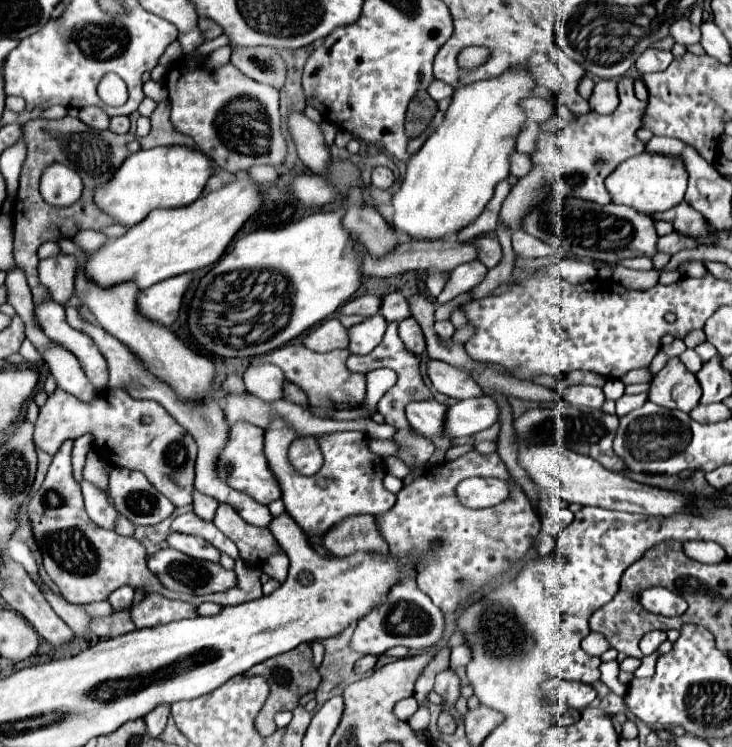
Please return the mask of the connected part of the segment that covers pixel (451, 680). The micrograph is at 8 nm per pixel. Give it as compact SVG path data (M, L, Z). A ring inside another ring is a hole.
M453 669L439 671L435 675L435 691L445 699L445 705L453 705L459 699L461 691L461 681Z

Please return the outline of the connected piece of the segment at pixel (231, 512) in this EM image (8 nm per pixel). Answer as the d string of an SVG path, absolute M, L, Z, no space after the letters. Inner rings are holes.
M225 503L219 505L213 523L237 545L241 559L249 565L259 567L277 549L277 541L269 533L269 529L249 525L239 517L239 513L233 507Z

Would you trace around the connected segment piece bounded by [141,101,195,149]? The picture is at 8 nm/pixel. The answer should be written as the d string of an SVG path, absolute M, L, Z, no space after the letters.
M161 101L157 109L151 115L151 131L147 137L141 139L143 147L157 147L157 145L181 145L181 147L191 147L195 149L195 143L191 137L181 135L173 129L169 121L169 101Z

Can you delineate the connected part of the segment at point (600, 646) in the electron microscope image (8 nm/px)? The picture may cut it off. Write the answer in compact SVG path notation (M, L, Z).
M589 633L589 635L583 639L581 647L583 647L589 655L601 655L603 651L609 649L609 643L605 641L605 637L603 637L601 633Z

